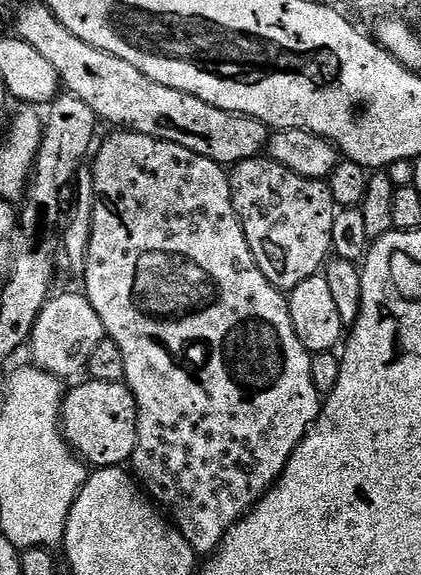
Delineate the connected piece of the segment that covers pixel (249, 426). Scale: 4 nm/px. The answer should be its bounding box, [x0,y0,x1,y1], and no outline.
[82,131,322,555]

